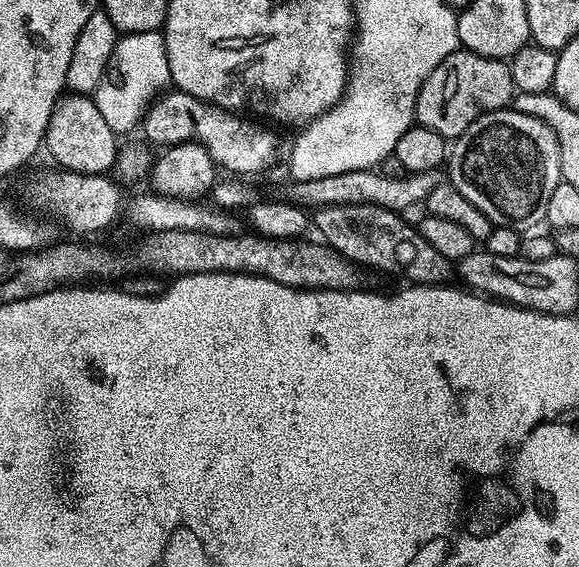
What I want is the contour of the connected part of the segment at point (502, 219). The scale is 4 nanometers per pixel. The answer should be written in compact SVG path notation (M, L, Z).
M511 107L495 109L455 138L450 157L455 160L452 184L492 220L493 226L532 231L535 225L547 222L546 207L562 180L562 162L560 140L545 121Z

